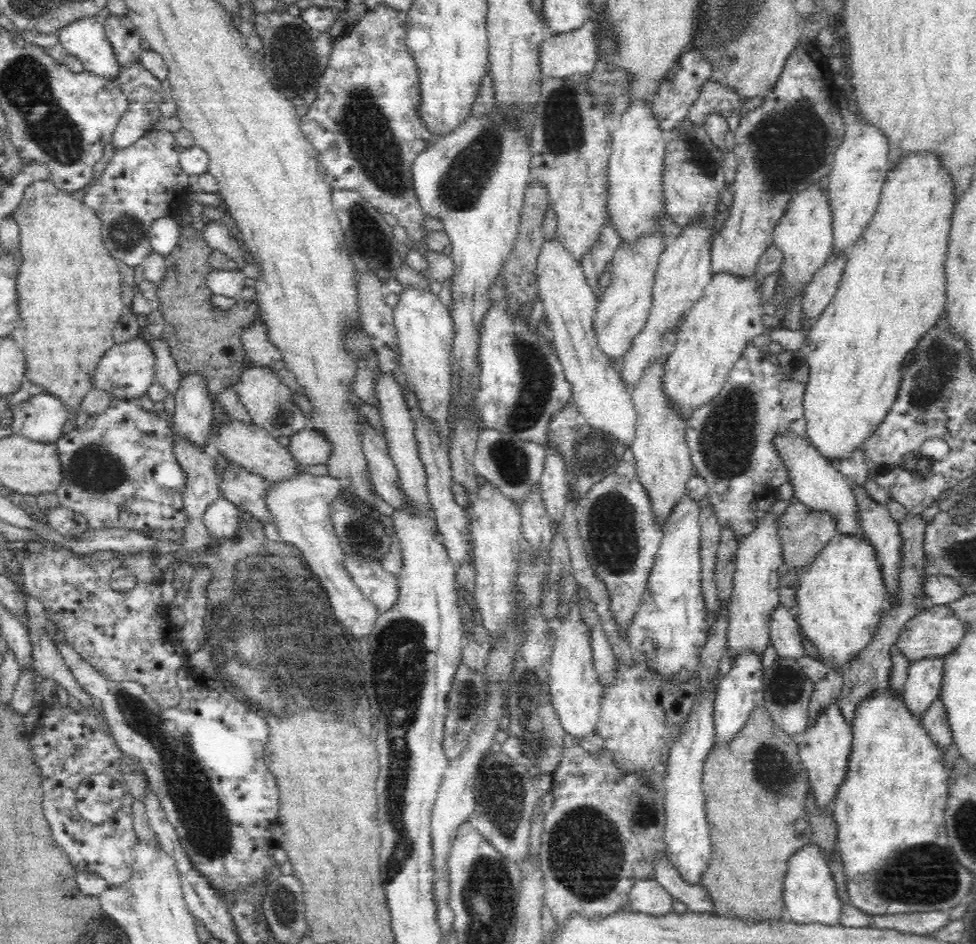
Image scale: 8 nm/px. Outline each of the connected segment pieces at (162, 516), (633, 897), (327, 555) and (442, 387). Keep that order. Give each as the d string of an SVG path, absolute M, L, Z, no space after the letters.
M140 399L134 401L110 400L106 410L104 410L102 414L88 418L82 426L78 426L78 428L76 427L70 430L70 432L60 435L55 443L57 445L57 458L59 459L60 466L60 481L57 482L54 492L62 505L73 508L78 514L84 517L88 527L134 530L138 534L142 534L146 538L151 538L155 541L180 539L185 522L181 500L181 491L184 485L185 475L174 459L171 445L172 439L170 439L170 433L168 433L166 418L160 413L149 413L145 411L140 403Z
M654 878L638 879L628 888L628 908L646 914L670 912L672 895Z
M296 472L280 479L262 478L262 486L261 501L268 511L265 520L276 527L279 540L294 545L319 576L330 594L334 613L343 625L352 630L357 638L366 636L379 610L363 596L346 571L342 571L340 533L337 532L331 517L332 504L338 498L337 482L328 476Z
M402 284L402 292L393 307L393 321L402 349L401 362L405 366L413 389L419 394L424 410L439 420L447 442L447 406L448 400L448 350L452 334L452 321L438 295L422 286Z

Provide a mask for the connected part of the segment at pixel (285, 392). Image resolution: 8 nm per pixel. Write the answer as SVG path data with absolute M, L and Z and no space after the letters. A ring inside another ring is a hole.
M248 366L235 382L234 387L251 422L266 429L273 437L292 436L304 426L305 418L300 412L300 407L290 399L292 391L277 379L274 371Z

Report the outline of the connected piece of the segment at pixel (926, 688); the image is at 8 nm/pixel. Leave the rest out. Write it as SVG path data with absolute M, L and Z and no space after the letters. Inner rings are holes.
M941 658L920 659L910 665L901 695L904 712L912 717L912 721L921 724L928 709L937 700L941 680Z

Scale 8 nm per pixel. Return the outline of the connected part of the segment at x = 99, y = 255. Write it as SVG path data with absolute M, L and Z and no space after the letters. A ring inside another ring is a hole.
M50 180L26 184L9 216L18 224L21 259L14 278L19 321L11 337L24 351L25 378L57 394L68 409L74 408L88 391L88 374L114 344L112 330L126 311L120 298L116 258L103 239L103 218L88 203L72 196L72 191L62 190Z

